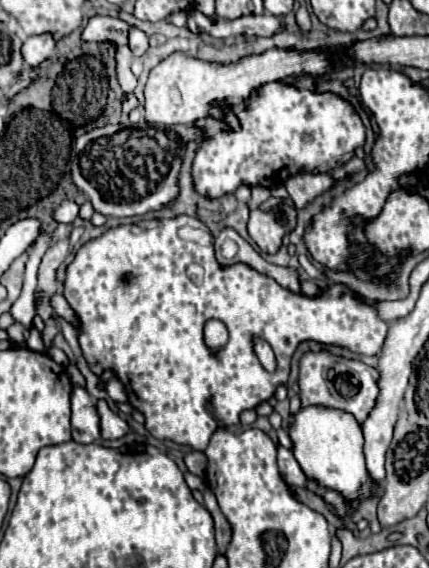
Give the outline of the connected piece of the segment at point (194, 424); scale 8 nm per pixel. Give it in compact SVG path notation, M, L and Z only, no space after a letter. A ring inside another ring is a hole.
M190 216L154 218L138 224L116 226L86 242L66 268L64 296L80 318L79 344L92 372L100 374L106 368L116 372L126 388L130 404L146 416L146 430L154 438L188 444L196 450L206 448L214 430L238 424L244 410L256 408L260 402L270 400L276 386L286 384L290 358L302 340L338 344L350 348L352 352L374 356L382 352L388 336L388 324L380 318L378 310L364 302L362 294L344 284L328 284L322 288L322 294L308 298L280 286L270 276L246 268L246 264L218 268L218 262L214 260L212 234L200 220ZM182 228L202 232L206 238L182 234ZM190 264L200 264L204 273L190 280L186 274ZM212 318L222 320L230 334L228 344L216 350L216 354L204 342L204 324ZM252 336L260 336L272 346L278 362L274 374L266 372L258 362L252 350Z

